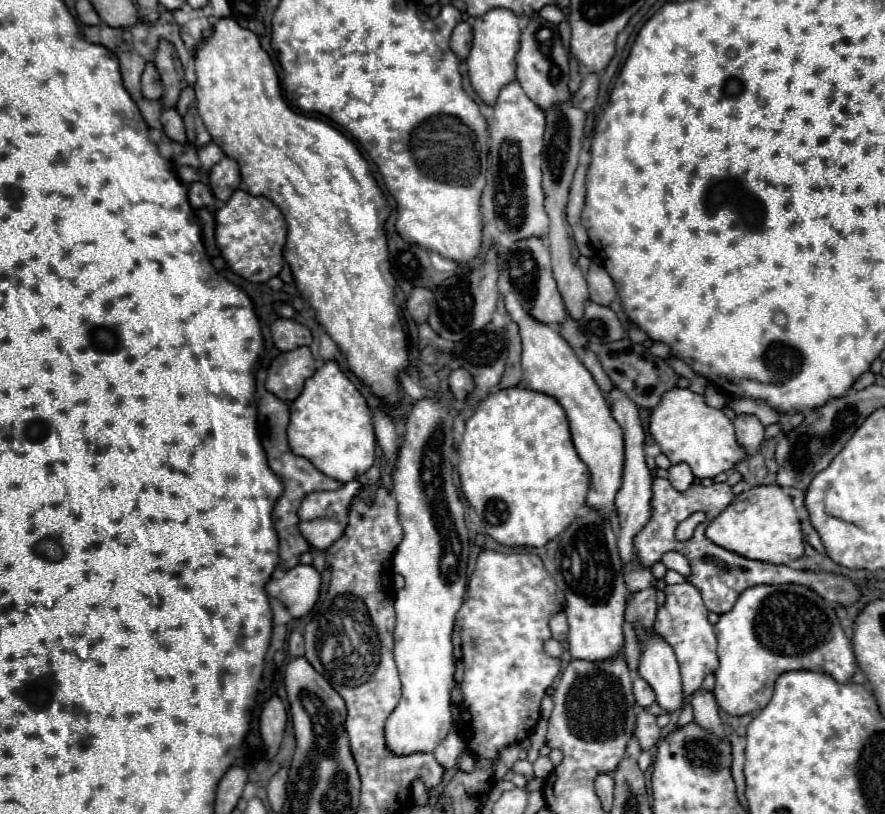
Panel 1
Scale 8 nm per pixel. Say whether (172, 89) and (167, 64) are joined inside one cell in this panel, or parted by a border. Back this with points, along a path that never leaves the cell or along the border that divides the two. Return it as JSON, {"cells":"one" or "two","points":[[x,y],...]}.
{"cells":"one","points":[[172,77]]}

